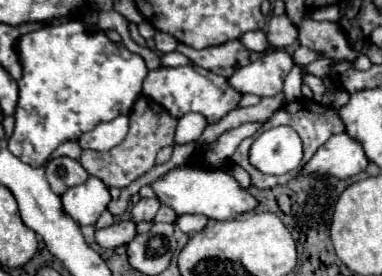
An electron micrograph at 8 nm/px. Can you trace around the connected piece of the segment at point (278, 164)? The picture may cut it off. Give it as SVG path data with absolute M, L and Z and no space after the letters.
M290 126L268 128L250 146L250 164L262 174L298 170L302 158L302 140Z

